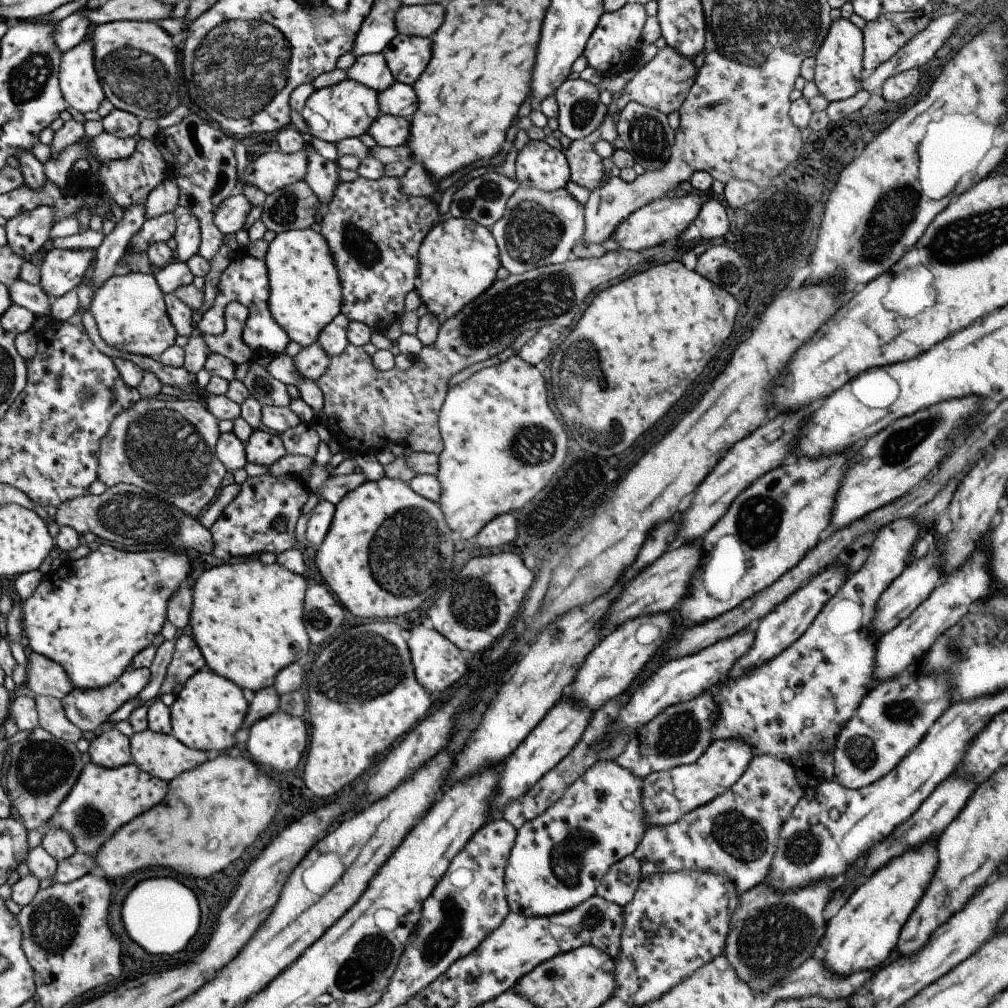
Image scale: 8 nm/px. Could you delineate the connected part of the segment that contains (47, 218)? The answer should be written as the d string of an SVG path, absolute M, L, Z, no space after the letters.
M38 206L37 209L9 219L4 225L6 245L19 258L27 260L48 239L53 224L52 216L53 211L48 206Z

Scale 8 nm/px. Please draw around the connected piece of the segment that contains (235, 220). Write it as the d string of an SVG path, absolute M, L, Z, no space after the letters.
M243 193L232 194L223 199L213 215L213 222L222 235L235 233L241 229L245 216L251 210L252 204Z

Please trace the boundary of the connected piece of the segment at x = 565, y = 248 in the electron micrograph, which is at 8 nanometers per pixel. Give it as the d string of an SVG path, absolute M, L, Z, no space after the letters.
M518 186L507 199L501 218L489 229L498 248L500 266L510 275L520 275L571 258L572 246L582 238L584 231L583 207L565 188L546 193Z

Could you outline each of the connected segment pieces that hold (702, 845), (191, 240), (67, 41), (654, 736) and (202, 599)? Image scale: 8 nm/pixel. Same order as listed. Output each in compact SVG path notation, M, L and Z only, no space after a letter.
M768 755L751 757L735 784L711 802L690 810L675 822L651 825L647 828L632 852L639 863L640 878L648 879L661 873L701 871L726 877L734 884L736 892L740 895L766 878L774 857L781 825L794 809L799 798L803 796L804 790L805 786L801 786L791 764Z
M177 205L172 214L175 220L175 230L172 236L176 242L175 256L177 260L185 262L198 249L200 224L187 207Z
M83 8L77 9L66 18L57 22L53 36L60 54L85 38L90 24L85 14L86 12Z
M709 689L687 702L664 708L635 732L625 750L613 761L640 779L672 766L695 762L712 741L710 730L714 728L712 722L716 719L717 710L713 695L714 692Z
M259 560L225 564L203 571L190 589L192 607L187 632L195 641L207 668L230 680L241 690L247 688L256 693L262 688L270 687L281 668L303 658L309 650L309 640L301 622L308 583L302 575L295 574L276 562L262 564Z

